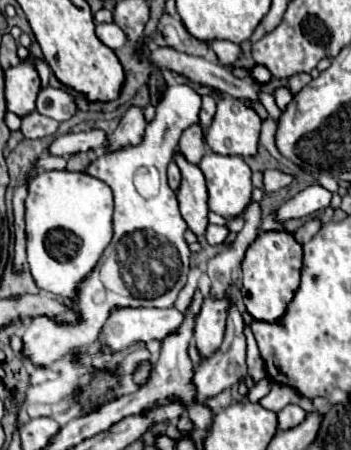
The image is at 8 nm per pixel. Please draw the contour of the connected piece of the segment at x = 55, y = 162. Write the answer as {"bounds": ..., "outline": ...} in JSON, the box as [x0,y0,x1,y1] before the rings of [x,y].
{"bounds":[34,154,66,170],"outline":[[[42,154],[36,162],[34,162],[36,168],[42,168],[42,170],[50,170],[50,168],[66,168],[66,160],[60,158],[60,156],[52,156],[52,154]]]}

